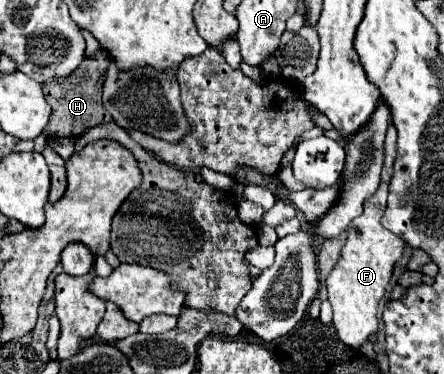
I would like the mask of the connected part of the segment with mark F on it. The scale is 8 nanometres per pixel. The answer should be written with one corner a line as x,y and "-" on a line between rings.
388,129
384,149
386,149
386,159
384,159
382,183
380,183
376,195
372,199
368,199
368,203
364,203
364,213
348,225
348,239
342,247
340,259
338,259
334,271
326,279
328,301
334,311
336,335
346,347
354,347
354,349
362,347
372,335
376,335
380,299
386,293
394,265
402,259
404,249
406,249
406,241
400,235
382,227
382,223
380,223
380,219
386,211
388,187
390,187
394,159
396,159
396,129

